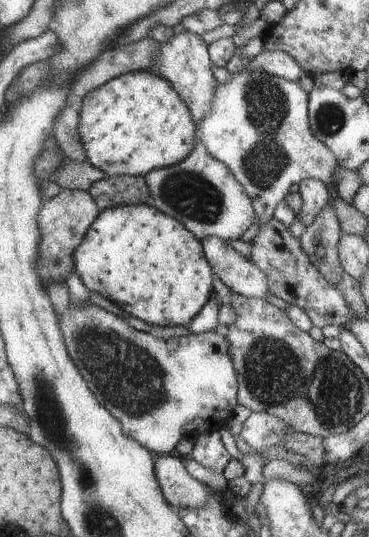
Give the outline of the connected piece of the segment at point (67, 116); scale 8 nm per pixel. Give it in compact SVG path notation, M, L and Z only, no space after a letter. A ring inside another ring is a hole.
M67 105L55 118L53 134L55 142L63 151L65 159L73 159L80 163L87 161L85 148L78 131L79 109Z

